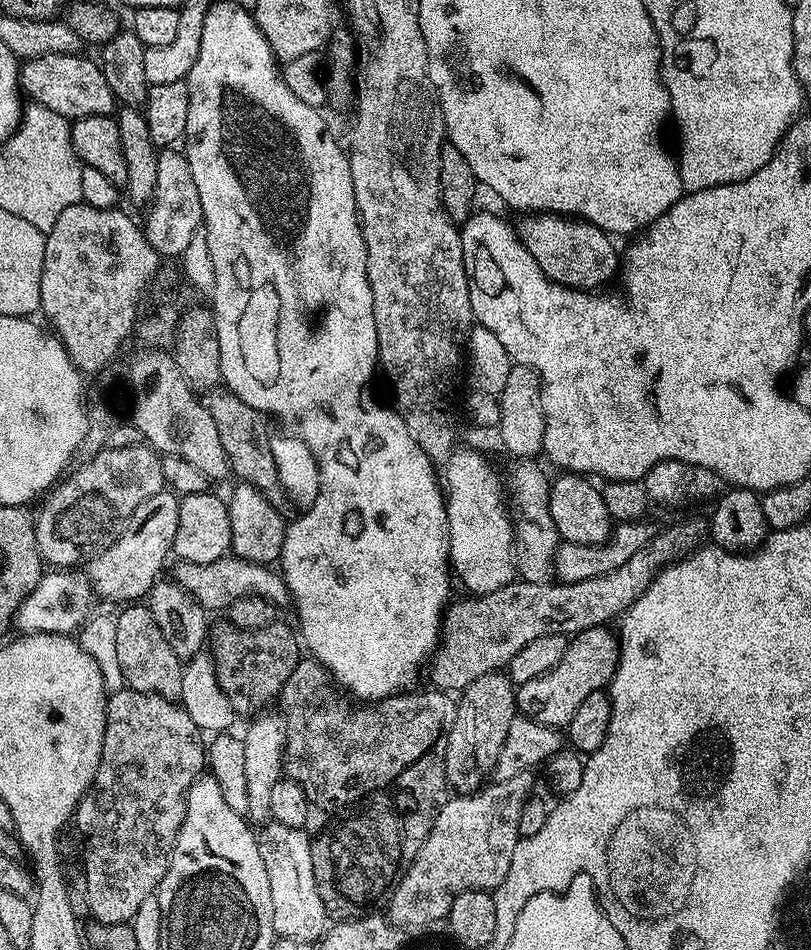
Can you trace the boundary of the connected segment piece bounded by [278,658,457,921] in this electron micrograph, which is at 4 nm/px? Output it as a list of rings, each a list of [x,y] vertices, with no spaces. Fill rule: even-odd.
[[[301,658],[297,665],[294,666],[294,672],[286,679],[285,686],[281,689],[278,697],[279,711],[282,713],[284,721],[284,770],[283,775],[289,780],[298,782],[298,786],[302,786],[302,790],[306,790],[306,802],[308,809],[306,810],[306,822],[304,828],[306,829],[312,841],[312,861],[314,862],[314,878],[318,882],[318,894],[322,894],[322,902],[324,909],[328,911],[329,917],[333,921],[337,920],[353,920],[359,916],[365,915],[369,911],[368,908],[380,895],[387,893],[393,887],[397,878],[401,875],[402,869],[408,867],[414,862],[414,858],[420,849],[414,840],[398,840],[398,832],[396,832],[396,798],[382,798],[382,790],[386,788],[384,780],[384,764],[388,760],[388,772],[392,772],[392,754],[396,750],[396,746],[404,746],[404,736],[412,734],[416,720],[420,718],[432,718],[432,720],[454,720],[456,717],[457,701],[453,699],[449,693],[443,690],[427,690],[428,692],[416,692],[411,694],[397,694],[389,696],[386,700],[379,702],[357,702],[349,693],[345,692],[335,680],[332,675],[320,665],[317,660],[311,658]]]

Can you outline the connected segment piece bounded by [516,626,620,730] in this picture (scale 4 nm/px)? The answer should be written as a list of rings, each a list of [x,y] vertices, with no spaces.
[[[607,627],[587,628],[585,632],[577,632],[569,639],[566,654],[562,654],[562,662],[558,662],[558,666],[554,666],[554,670],[550,670],[546,674],[542,674],[538,678],[530,678],[530,682],[519,685],[516,688],[516,706],[521,716],[528,716],[534,722],[545,724],[551,728],[560,730],[570,722],[570,718],[574,718],[574,714],[578,711],[578,705],[583,702],[589,694],[607,689],[612,683],[612,675],[615,674],[620,663],[620,646],[615,635],[608,633]]]

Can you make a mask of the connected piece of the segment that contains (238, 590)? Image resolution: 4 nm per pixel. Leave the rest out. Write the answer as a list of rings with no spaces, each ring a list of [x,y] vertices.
[[[231,554],[218,558],[218,562],[205,564],[176,560],[171,568],[171,579],[182,585],[205,610],[213,610],[212,608],[227,610],[238,598],[251,595],[263,596],[268,603],[277,606],[283,606],[284,603],[287,605],[290,600],[284,577],[275,567],[266,564],[251,564]]]

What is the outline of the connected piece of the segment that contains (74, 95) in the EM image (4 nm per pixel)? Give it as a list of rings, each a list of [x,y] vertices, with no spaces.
[[[42,54],[20,65],[20,86],[29,101],[62,114],[69,121],[87,116],[112,116],[117,111],[116,95],[110,90],[104,72],[95,59],[83,60],[80,54]]]

